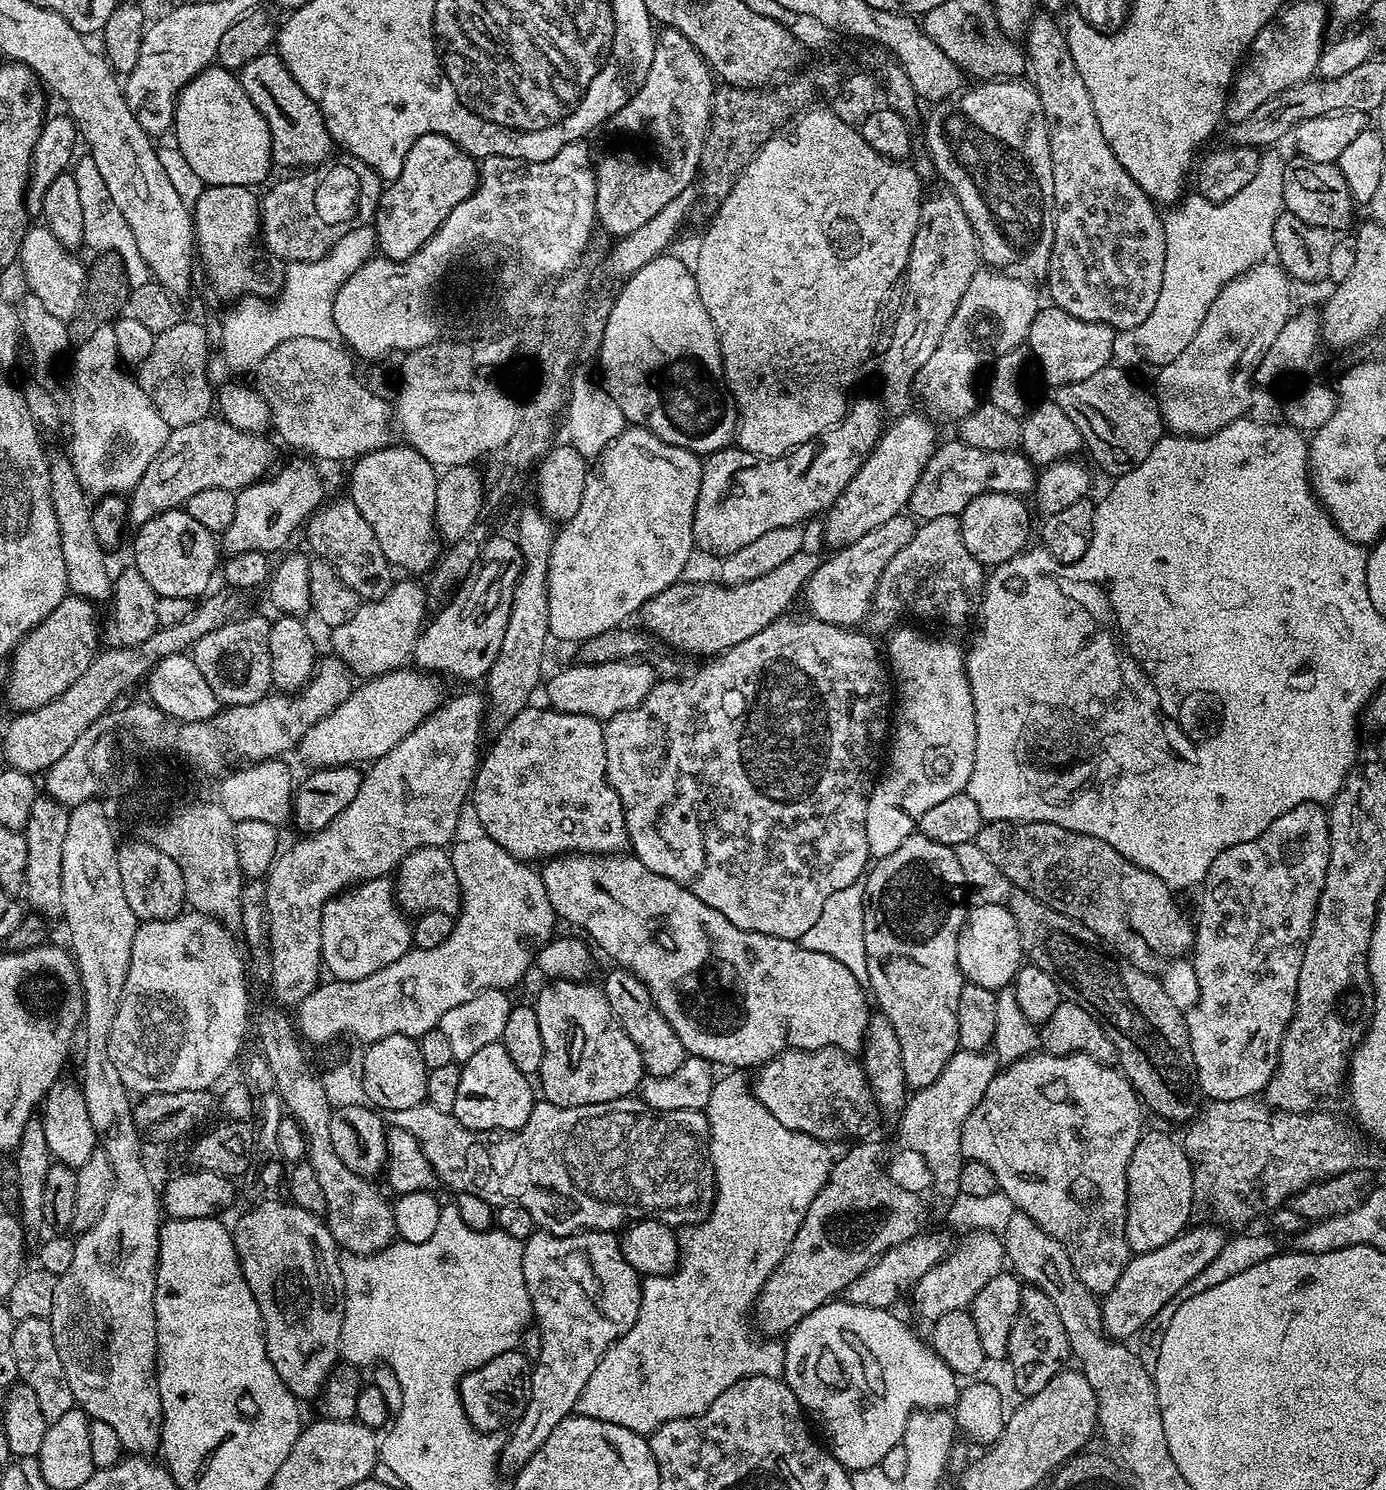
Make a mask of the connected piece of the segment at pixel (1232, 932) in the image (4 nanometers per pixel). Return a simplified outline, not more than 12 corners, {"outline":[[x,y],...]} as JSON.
{"outline":[[1325,805],[1214,858],[1186,1012],[1209,1101],[1259,1097],[1326,882]]}

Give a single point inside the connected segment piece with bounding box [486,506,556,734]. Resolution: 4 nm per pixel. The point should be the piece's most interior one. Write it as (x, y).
(516, 672)

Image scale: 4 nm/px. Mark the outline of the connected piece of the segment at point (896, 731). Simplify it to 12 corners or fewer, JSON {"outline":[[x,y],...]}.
{"outline":[[887,637],[894,727],[866,806],[873,861],[967,789],[965,649]]}

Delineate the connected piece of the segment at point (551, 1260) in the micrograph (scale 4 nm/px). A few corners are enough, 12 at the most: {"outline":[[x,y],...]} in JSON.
{"outline":[[608,1230],[523,1241],[540,1334],[509,1474],[573,1415],[634,1326],[642,1276]]}

